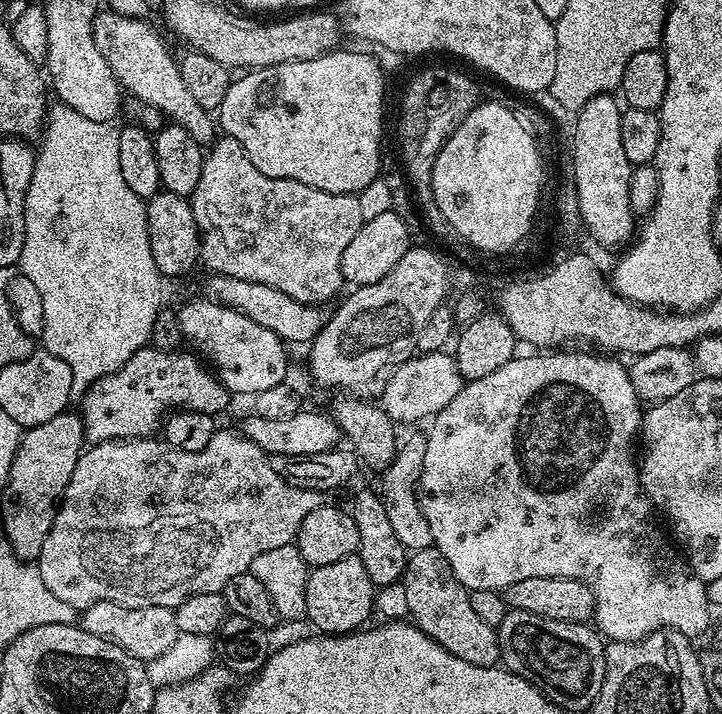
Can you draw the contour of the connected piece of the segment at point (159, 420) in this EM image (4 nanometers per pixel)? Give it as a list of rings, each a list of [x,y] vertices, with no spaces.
[[[145,346],[132,355],[126,366],[122,366],[114,374],[106,374],[106,378],[98,378],[98,382],[89,386],[82,397],[85,437],[93,445],[101,444],[104,440],[142,440],[155,437],[161,431],[166,417],[177,410],[209,414],[222,411],[230,399],[228,387],[221,382],[215,371],[205,367],[191,351],[184,351],[163,352],[161,348]]]

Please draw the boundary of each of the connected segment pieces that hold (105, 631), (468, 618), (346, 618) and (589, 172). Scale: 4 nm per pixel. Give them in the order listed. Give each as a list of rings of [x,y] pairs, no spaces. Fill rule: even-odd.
[[[94,602],[94,606],[83,609],[78,616],[79,627],[90,634],[98,634],[98,638],[106,638],[122,650],[126,650],[134,658],[145,662],[154,662],[181,636],[176,621],[176,613],[166,606],[142,606],[127,608],[118,602]]]
[[[436,547],[423,548],[408,556],[402,583],[406,590],[406,606],[411,623],[434,638],[447,652],[474,666],[495,668],[501,663],[500,643],[496,629],[486,626],[470,606],[472,592],[454,578],[450,562]]]
[[[359,555],[347,556],[330,566],[311,569],[306,582],[306,617],[317,633],[342,636],[365,627],[368,615],[373,615],[378,588],[373,584]]]
[[[612,94],[595,96],[590,102],[583,104],[575,116],[576,125],[572,128],[572,174],[570,174],[570,180],[576,184],[580,219],[583,227],[588,227],[589,234],[602,247],[618,247],[617,249],[619,249],[633,239],[638,228],[637,217],[632,215],[630,206],[630,174],[634,166],[626,158],[626,150],[622,147],[622,104]]]

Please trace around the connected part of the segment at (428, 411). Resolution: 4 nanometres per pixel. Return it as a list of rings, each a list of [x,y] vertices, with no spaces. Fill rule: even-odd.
[[[444,350],[416,354],[387,373],[378,403],[397,425],[416,424],[419,420],[428,422],[446,406],[450,406],[450,402],[454,402],[458,390],[464,387],[465,383],[456,365],[455,355]]]

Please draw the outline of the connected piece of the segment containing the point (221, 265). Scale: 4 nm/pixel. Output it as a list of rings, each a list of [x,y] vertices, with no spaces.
[[[221,135],[213,140],[207,149],[202,166],[202,178],[198,178],[198,186],[192,191],[190,203],[200,231],[200,260],[206,267],[212,268],[208,270],[221,276],[242,278],[246,282],[262,282],[262,286],[274,286],[274,290],[282,290],[282,294],[290,294],[290,298],[303,304],[324,306],[329,303],[327,300],[335,301],[341,295],[340,284],[345,283],[344,276],[340,273],[342,254],[345,252],[346,246],[350,246],[354,234],[358,234],[358,230],[364,224],[362,209],[358,206],[358,195],[330,194],[326,190],[306,186],[306,182],[294,182],[290,178],[270,178],[266,174],[262,174],[262,170],[258,170],[258,166],[254,166],[254,162],[250,162],[246,150],[242,150],[242,146],[234,137]]]

